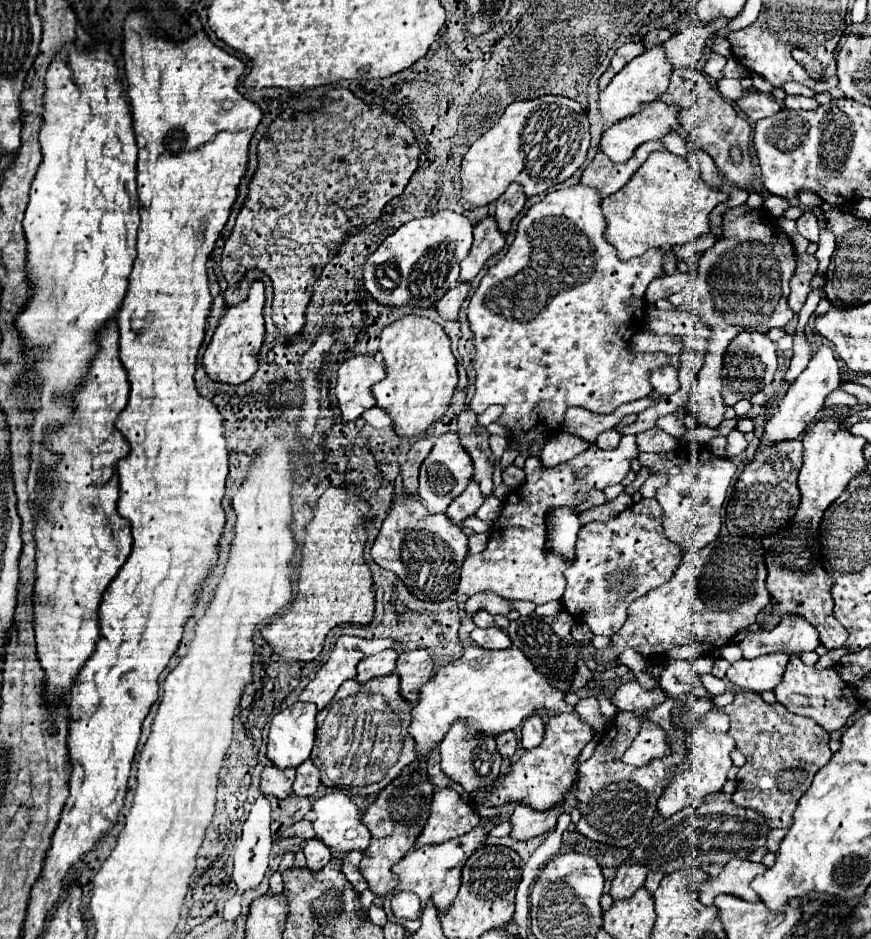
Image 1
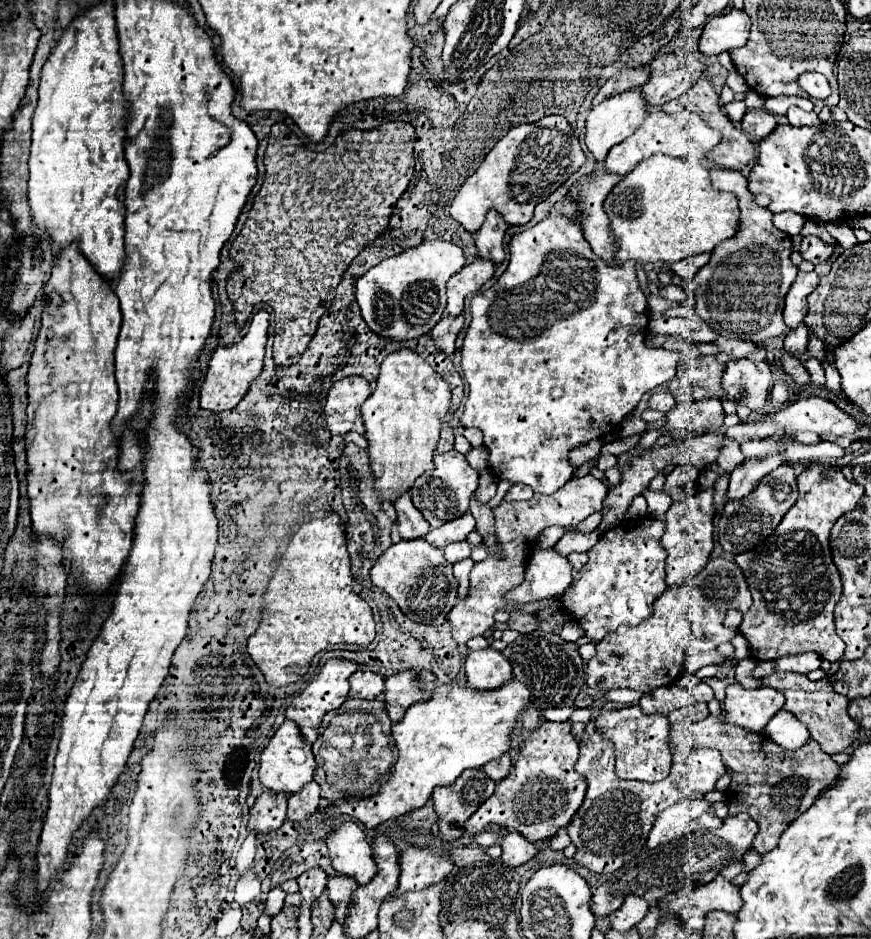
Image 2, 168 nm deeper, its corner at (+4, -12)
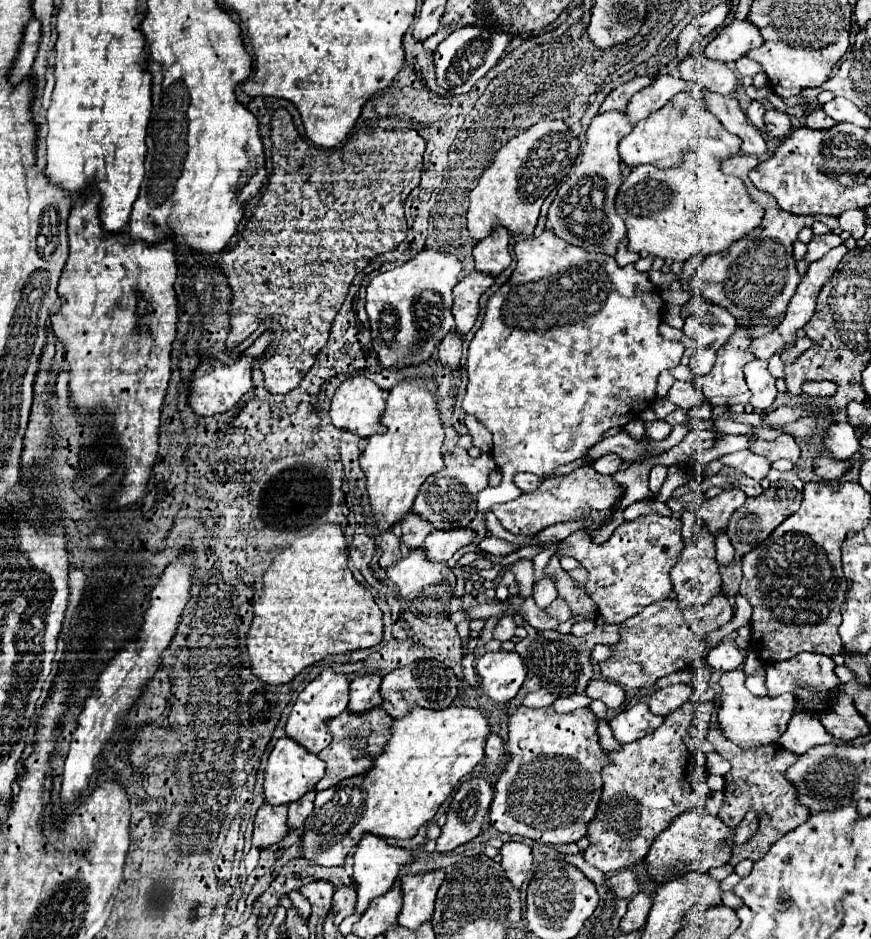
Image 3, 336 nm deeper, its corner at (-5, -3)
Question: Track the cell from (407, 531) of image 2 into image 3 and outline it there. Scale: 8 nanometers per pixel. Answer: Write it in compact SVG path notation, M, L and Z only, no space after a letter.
M409 511L403 517L403 537L401 537L401 541L407 547L423 547L423 541L431 531L433 531L433 523L429 523L421 515Z

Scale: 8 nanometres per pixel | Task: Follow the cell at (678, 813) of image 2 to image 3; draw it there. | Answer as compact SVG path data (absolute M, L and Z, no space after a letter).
M689 809L677 815L653 841L649 853L647 853L647 873L651 881L659 883L667 879L667 869L677 867L681 873L683 871L699 871L707 873L711 867L725 865L731 857L731 851L723 847L721 843L731 837L731 829L715 815L707 813L705 809Z

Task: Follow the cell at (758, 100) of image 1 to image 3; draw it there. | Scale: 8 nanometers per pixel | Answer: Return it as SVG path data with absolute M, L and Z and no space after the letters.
M769 109L763 117L765 121L765 133L771 135L771 137L785 137L789 131L791 131L791 121L789 121L789 115L783 113L783 111L777 111L777 109Z

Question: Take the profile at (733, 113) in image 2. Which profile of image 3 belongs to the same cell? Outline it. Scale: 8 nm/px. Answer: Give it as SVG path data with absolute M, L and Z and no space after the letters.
M751 101L749 107L747 107L747 117L749 121L763 131L763 113L765 113L765 105L759 103L759 101Z

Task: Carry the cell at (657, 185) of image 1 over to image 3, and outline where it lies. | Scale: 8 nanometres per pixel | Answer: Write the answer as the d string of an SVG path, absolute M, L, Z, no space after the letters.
M685 153L681 165L659 169L655 165L641 165L631 169L623 185L615 195L617 215L627 225L629 251L647 251L649 255L661 257L665 261L687 261L691 255L711 255L727 249L733 241L747 235L751 229L759 227L765 211L753 203L745 191L745 185L721 171L719 159L697 161L695 153Z

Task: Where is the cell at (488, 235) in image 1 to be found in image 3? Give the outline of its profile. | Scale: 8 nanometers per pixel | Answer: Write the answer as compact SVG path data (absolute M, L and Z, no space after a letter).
M473 271L453 287L453 297L455 297L453 317L457 333L465 335L475 325L475 319L479 315L479 297L493 283L495 283L493 275Z

